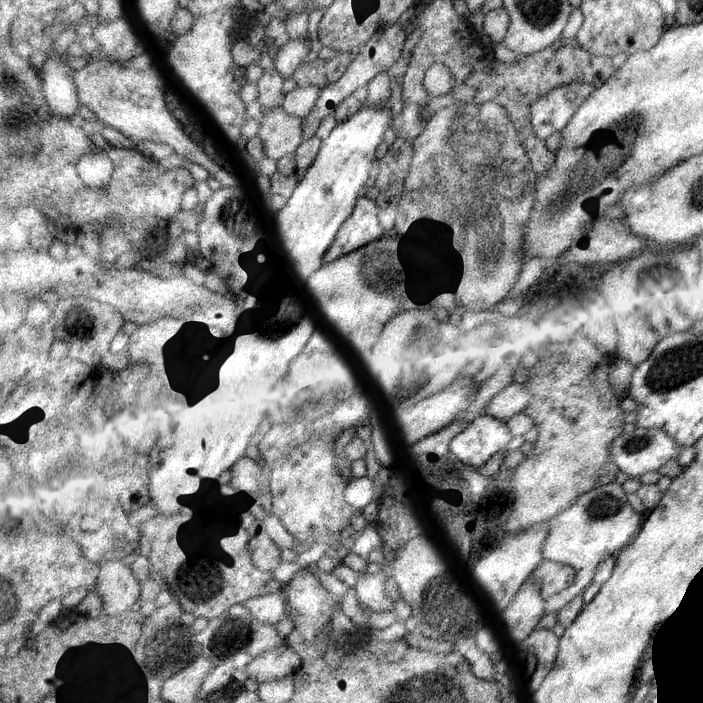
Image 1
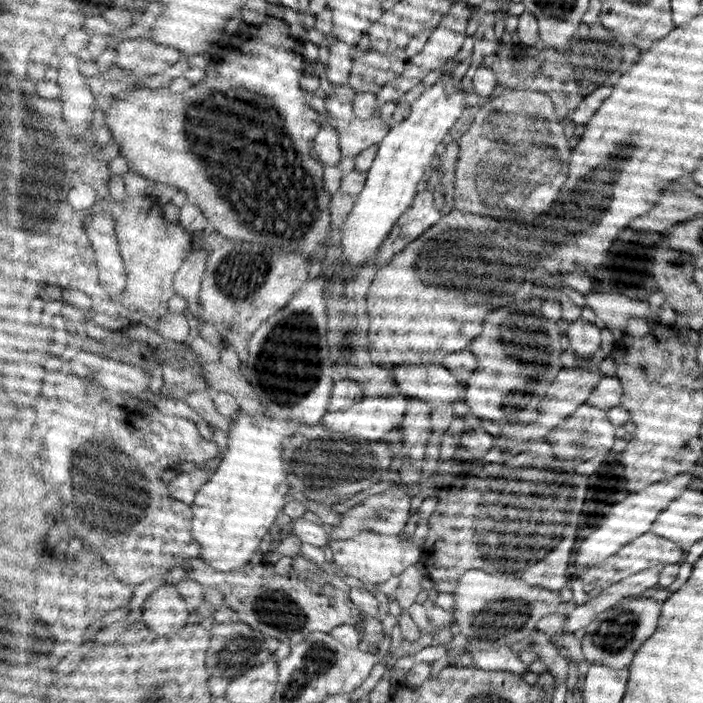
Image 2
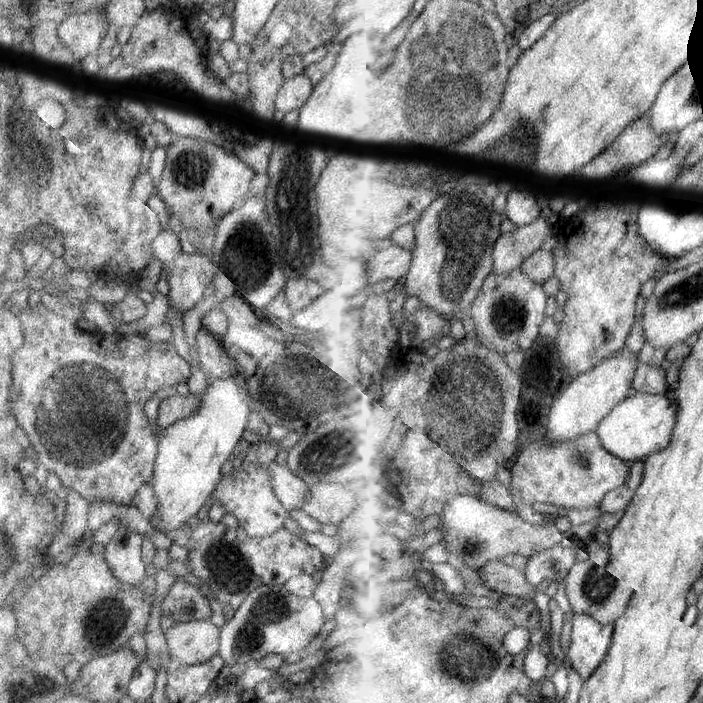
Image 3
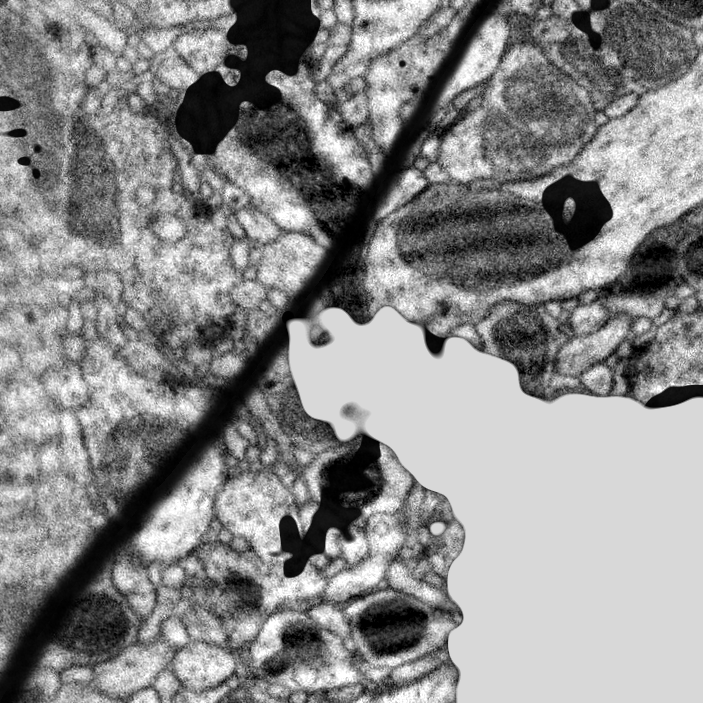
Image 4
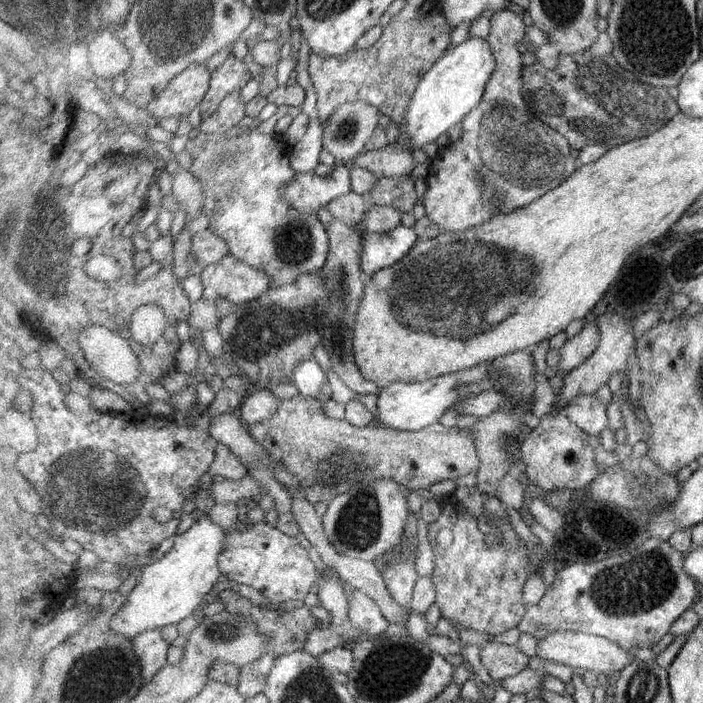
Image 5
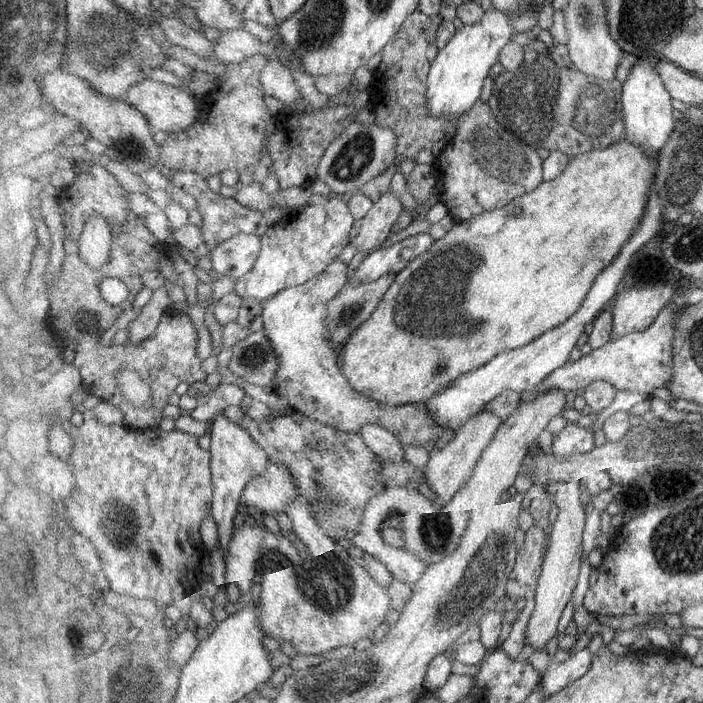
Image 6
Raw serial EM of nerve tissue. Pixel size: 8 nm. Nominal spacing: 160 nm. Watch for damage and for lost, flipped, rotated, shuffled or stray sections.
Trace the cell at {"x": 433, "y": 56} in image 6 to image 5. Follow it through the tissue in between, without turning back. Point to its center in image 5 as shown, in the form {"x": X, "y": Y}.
{"x": 389, "y": 72}

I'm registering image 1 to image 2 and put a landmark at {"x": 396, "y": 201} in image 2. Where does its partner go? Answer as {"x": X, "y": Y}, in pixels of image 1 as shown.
{"x": 334, "y": 208}

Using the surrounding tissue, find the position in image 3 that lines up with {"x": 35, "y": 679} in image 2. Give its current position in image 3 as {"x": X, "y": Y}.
{"x": 6, "y": 591}

